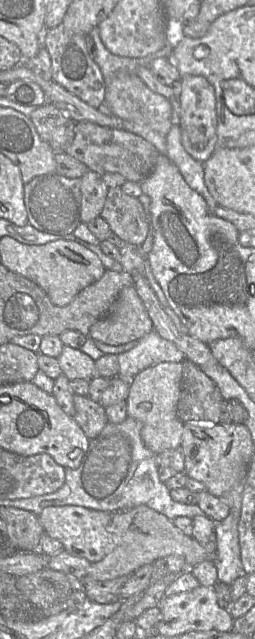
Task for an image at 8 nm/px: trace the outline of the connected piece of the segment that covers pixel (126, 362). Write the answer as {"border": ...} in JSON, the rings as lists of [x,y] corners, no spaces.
{"border":[[[151,331],[127,352],[117,355],[119,377],[131,381],[139,372],[163,362],[183,362],[184,354],[170,341]]]}

